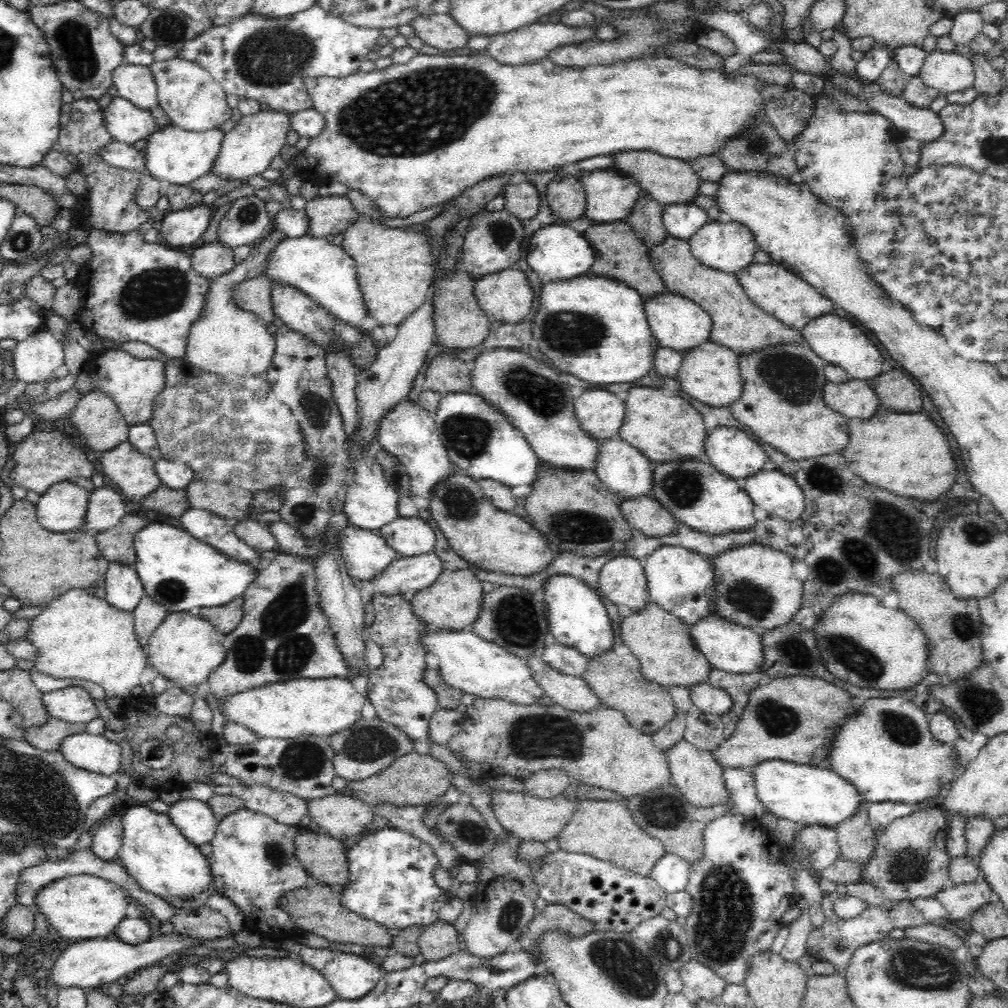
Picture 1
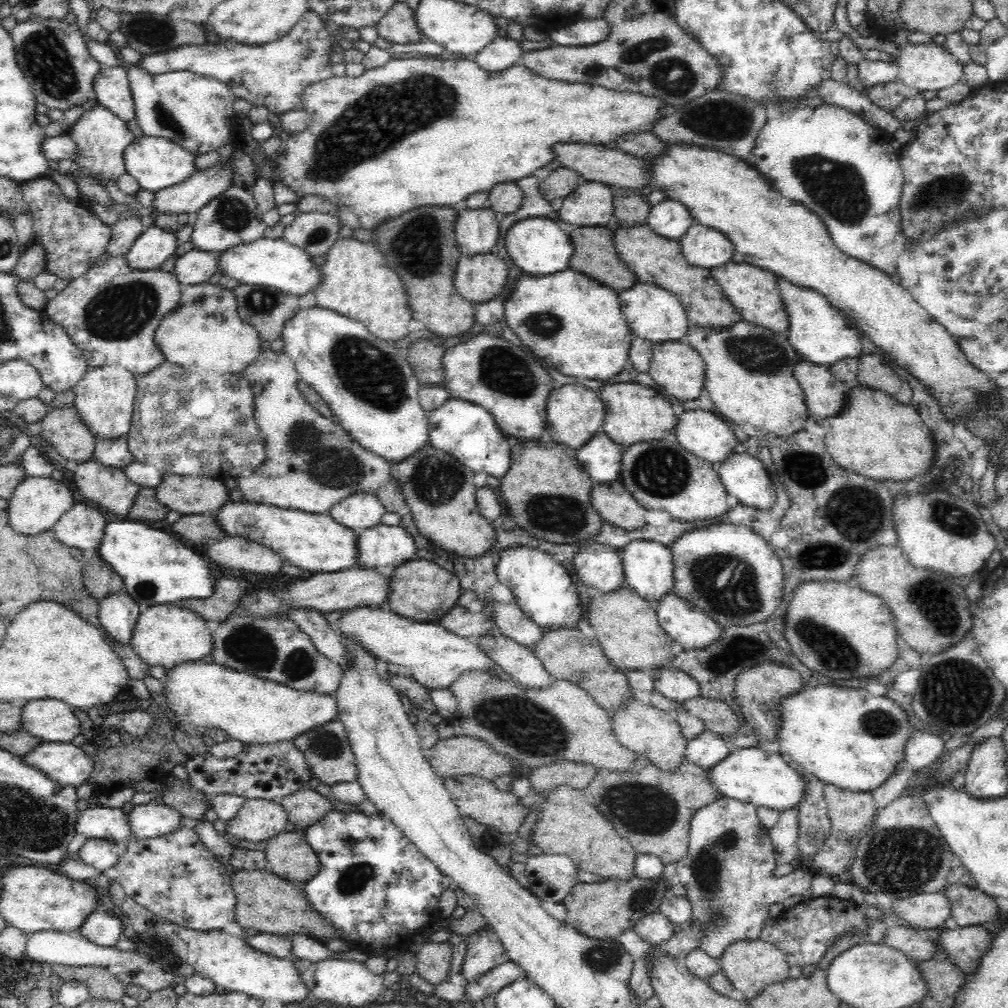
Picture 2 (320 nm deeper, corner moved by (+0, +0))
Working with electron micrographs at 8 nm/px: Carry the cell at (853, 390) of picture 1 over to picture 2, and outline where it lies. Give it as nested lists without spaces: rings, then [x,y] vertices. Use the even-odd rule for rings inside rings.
[[[799,359],[793,375],[804,393],[804,405],[813,420],[830,418],[844,407],[850,385],[837,382],[828,367]]]

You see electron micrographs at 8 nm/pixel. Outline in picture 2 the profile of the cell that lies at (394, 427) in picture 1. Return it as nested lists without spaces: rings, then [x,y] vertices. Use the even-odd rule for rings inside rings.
[[[326,308],[300,309],[292,320],[286,322],[282,340],[283,353],[292,359],[302,382],[306,382],[330,407],[334,422],[340,426],[344,437],[389,463],[408,459],[408,456],[420,452],[429,443],[428,412],[420,406],[418,400],[421,385],[405,353],[398,350],[393,342],[372,336],[362,323]]]

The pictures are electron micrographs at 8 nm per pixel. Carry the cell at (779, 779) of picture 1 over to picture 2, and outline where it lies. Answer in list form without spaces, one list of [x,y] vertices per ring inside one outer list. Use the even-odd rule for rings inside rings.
[[[758,747],[739,748],[706,771],[711,784],[724,797],[764,806],[777,811],[788,811],[800,806],[805,796],[805,780],[796,765],[779,753],[770,753]]]

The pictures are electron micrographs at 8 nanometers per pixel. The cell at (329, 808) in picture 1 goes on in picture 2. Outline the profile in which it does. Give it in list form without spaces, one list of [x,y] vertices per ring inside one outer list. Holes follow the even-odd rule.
[[[313,786],[284,796],[280,804],[287,812],[287,822],[297,830],[306,829],[333,810],[329,800],[316,792]]]

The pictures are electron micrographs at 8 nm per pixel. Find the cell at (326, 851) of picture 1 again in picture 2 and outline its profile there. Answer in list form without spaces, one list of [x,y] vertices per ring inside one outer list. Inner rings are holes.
[[[297,831],[282,832],[268,839],[262,846],[269,870],[284,880],[302,884],[316,876],[319,870],[319,857],[308,844],[303,844],[302,836]]]

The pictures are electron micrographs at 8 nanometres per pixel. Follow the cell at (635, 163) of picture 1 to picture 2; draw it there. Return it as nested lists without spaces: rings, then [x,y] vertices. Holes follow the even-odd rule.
[[[560,144],[560,148],[552,150],[556,154],[554,160],[560,163],[560,167],[566,167],[576,171],[583,181],[592,181],[605,184],[613,189],[640,189],[650,182],[650,171],[644,165],[644,160],[630,153],[615,149],[610,146],[598,146],[598,144]]]

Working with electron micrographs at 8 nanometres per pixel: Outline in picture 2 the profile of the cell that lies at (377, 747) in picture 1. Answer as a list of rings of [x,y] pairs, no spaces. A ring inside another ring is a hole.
[[[332,720],[326,724],[320,724],[320,727],[310,728],[300,736],[296,736],[292,745],[302,751],[306,759],[306,765],[313,776],[313,783],[324,785],[336,785],[344,782],[356,781],[356,763],[352,749],[350,748],[344,732],[343,724],[337,720]]]

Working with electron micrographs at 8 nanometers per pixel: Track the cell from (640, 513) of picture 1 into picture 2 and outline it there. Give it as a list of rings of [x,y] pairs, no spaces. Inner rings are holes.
[[[620,480],[606,484],[592,482],[588,496],[600,518],[613,526],[632,531],[647,524],[644,507],[636,502]]]

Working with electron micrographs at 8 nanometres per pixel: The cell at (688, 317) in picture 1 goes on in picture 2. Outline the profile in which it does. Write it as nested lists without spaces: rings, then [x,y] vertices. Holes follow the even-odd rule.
[[[636,281],[632,288],[618,293],[619,305],[631,334],[650,343],[681,342],[687,336],[687,312],[675,294],[653,284]]]

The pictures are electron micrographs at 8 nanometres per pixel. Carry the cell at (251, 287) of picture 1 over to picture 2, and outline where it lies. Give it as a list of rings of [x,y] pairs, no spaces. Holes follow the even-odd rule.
[[[241,284],[232,291],[239,318],[255,328],[261,341],[282,339],[286,322],[300,310],[299,297],[268,285]]]

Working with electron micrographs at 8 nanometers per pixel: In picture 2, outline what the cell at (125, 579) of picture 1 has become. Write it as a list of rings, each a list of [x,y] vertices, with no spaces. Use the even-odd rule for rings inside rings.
[[[124,591],[104,597],[99,602],[98,616],[98,627],[104,634],[104,640],[111,646],[128,645],[138,615],[138,604]]]

